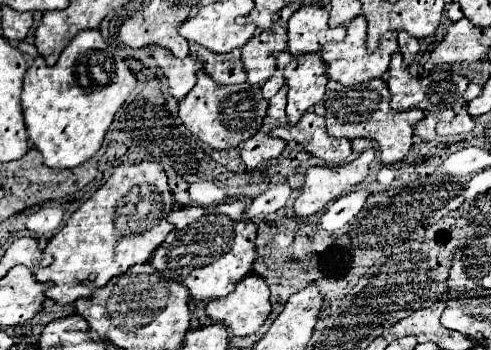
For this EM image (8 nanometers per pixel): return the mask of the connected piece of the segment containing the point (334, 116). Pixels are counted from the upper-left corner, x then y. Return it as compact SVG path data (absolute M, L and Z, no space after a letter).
M373 78L363 84L355 84L351 88L339 88L331 92L325 100L325 120L327 132L335 138L371 138L381 146L381 162L395 164L405 158L411 148L413 126L425 116L423 110L409 110L409 112L393 112L391 106L391 92L381 78Z

